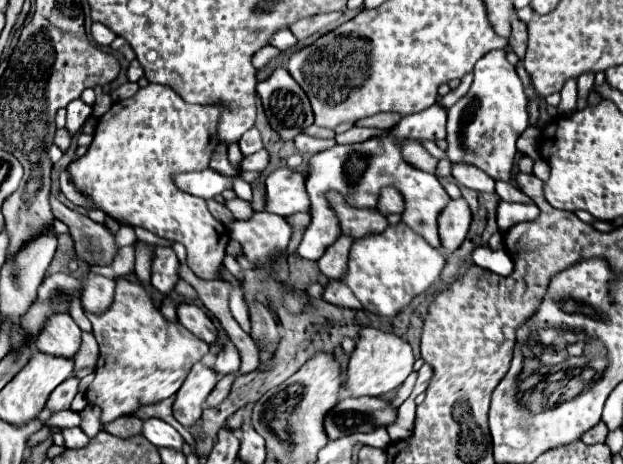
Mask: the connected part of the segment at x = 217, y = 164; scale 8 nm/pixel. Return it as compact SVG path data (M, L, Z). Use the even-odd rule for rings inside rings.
M220 143L218 149L216 149L216 157L212 157L212 163L210 163L212 169L224 173L224 175L238 175L238 171L228 163L228 157L226 157L226 145Z

